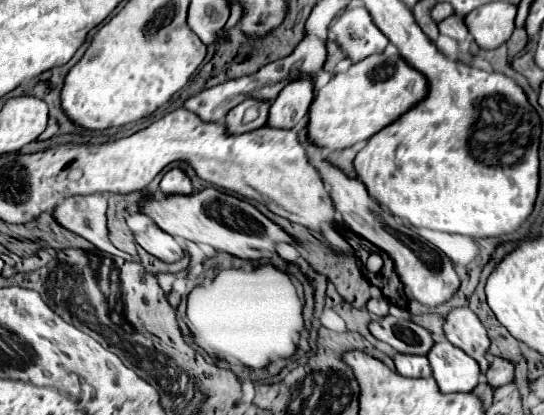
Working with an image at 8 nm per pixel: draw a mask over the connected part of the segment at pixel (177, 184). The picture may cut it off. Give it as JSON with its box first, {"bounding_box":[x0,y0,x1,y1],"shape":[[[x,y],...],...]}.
{"bounding_box":[161,168,193,194],"shape":[[[171,168],[161,180],[161,190],[165,194],[189,194],[189,192],[193,192],[193,184],[191,184],[189,176],[185,174],[185,170]]]}

